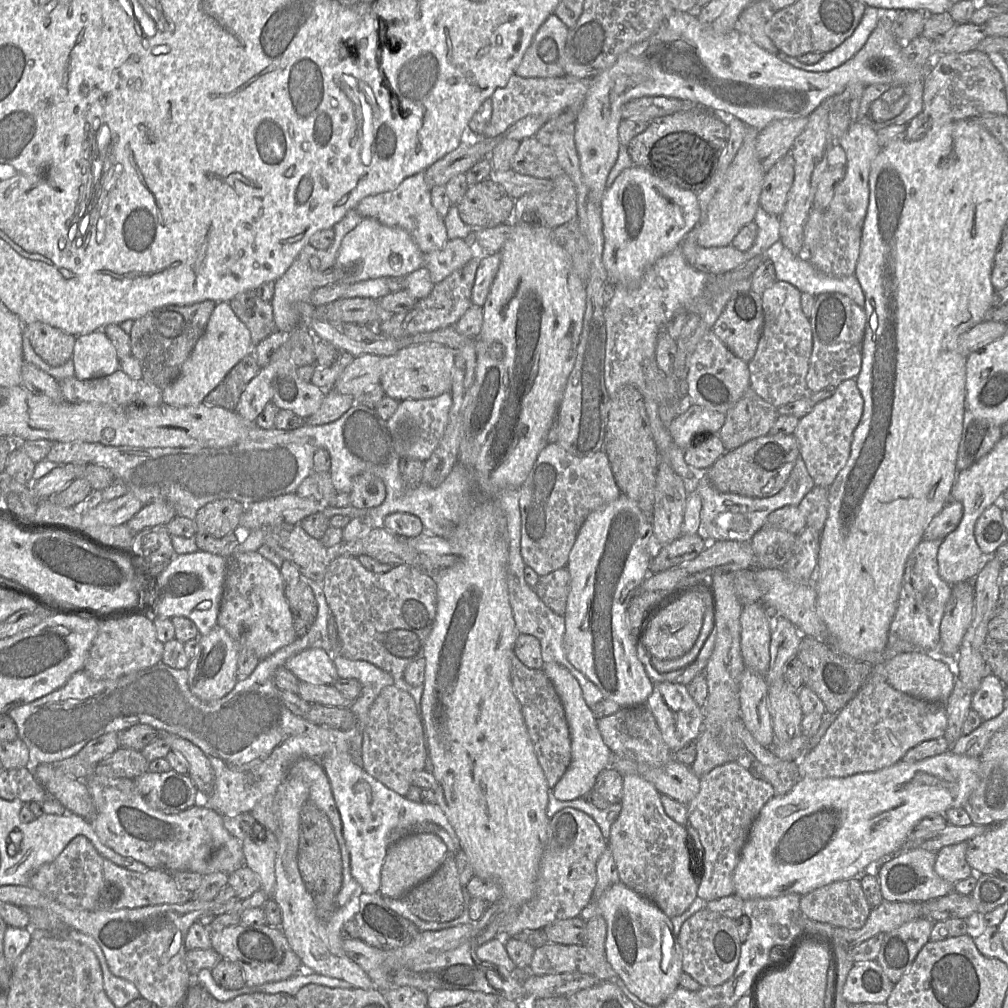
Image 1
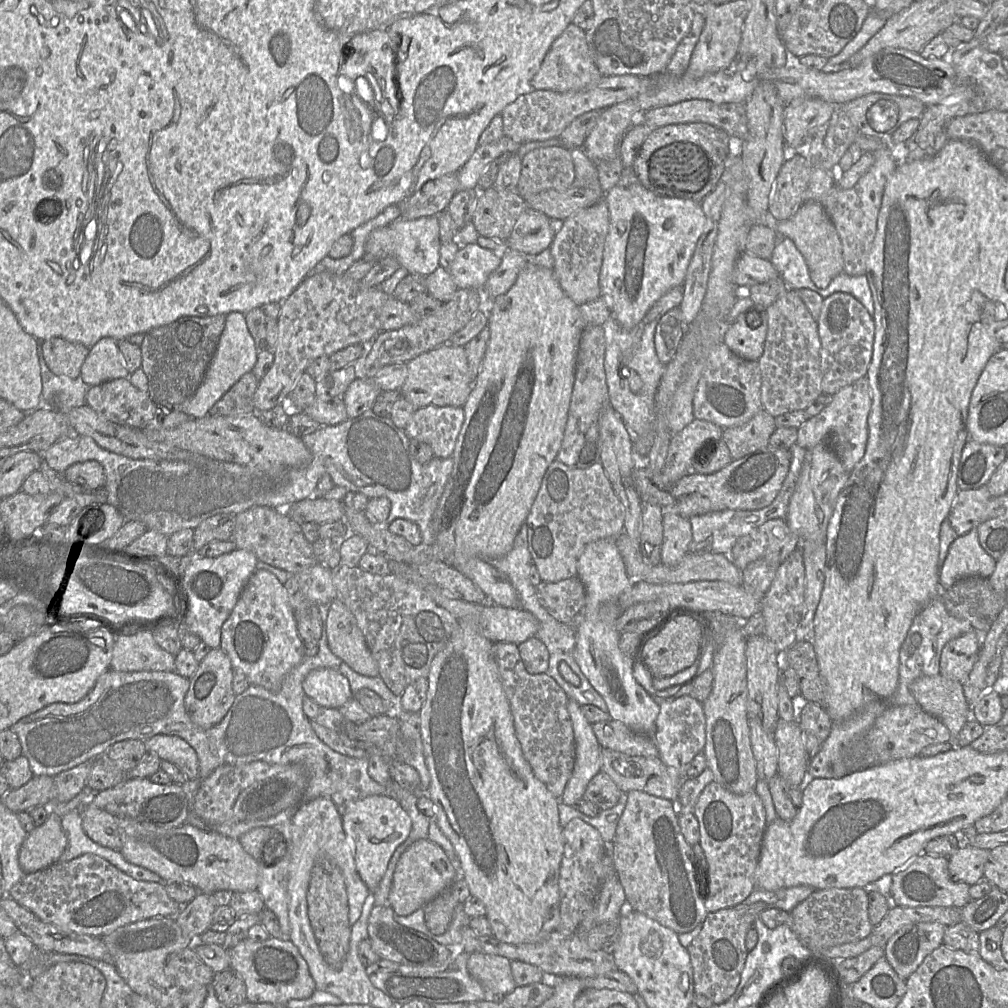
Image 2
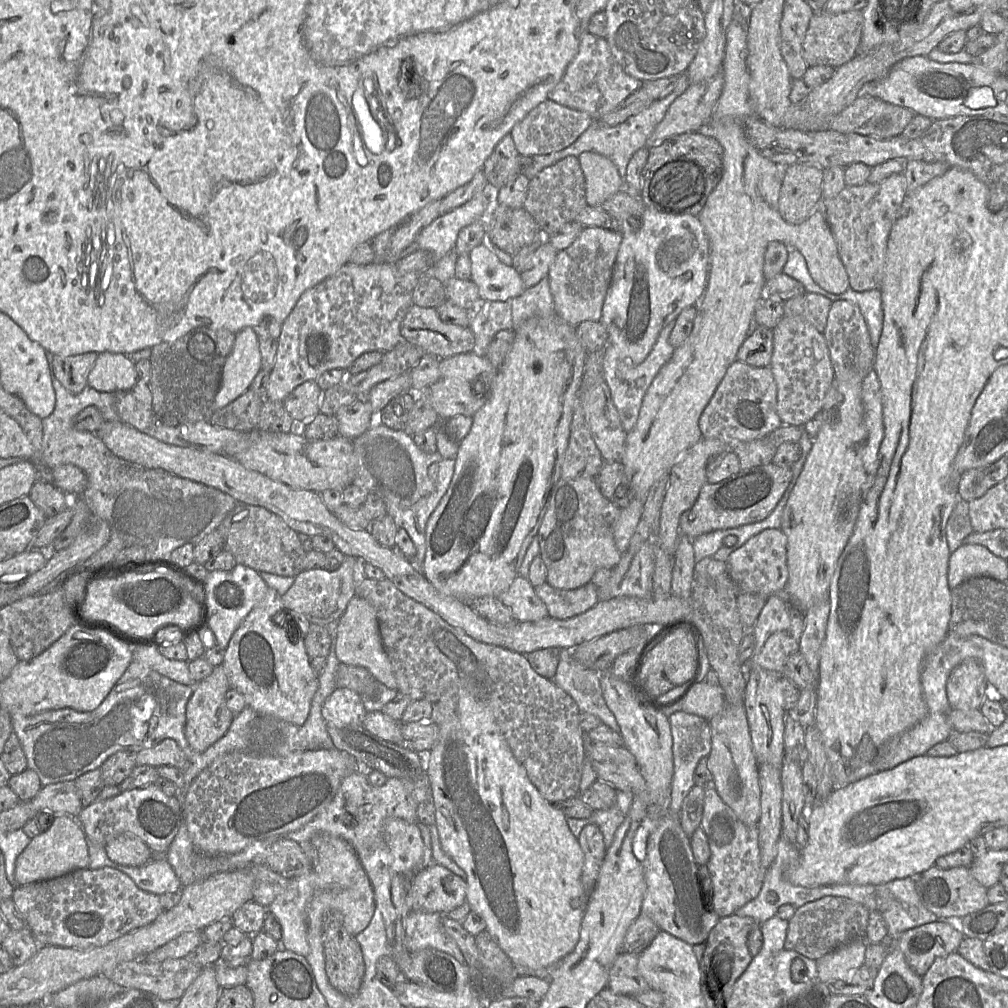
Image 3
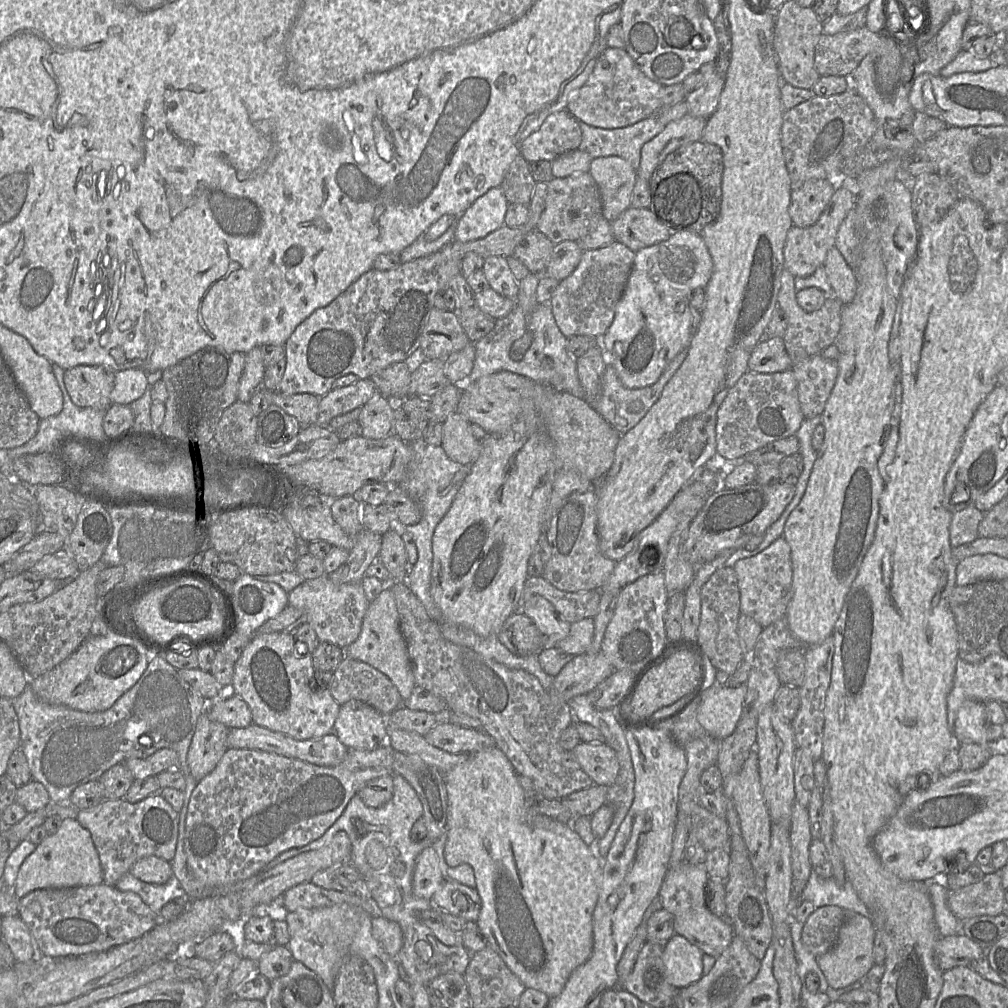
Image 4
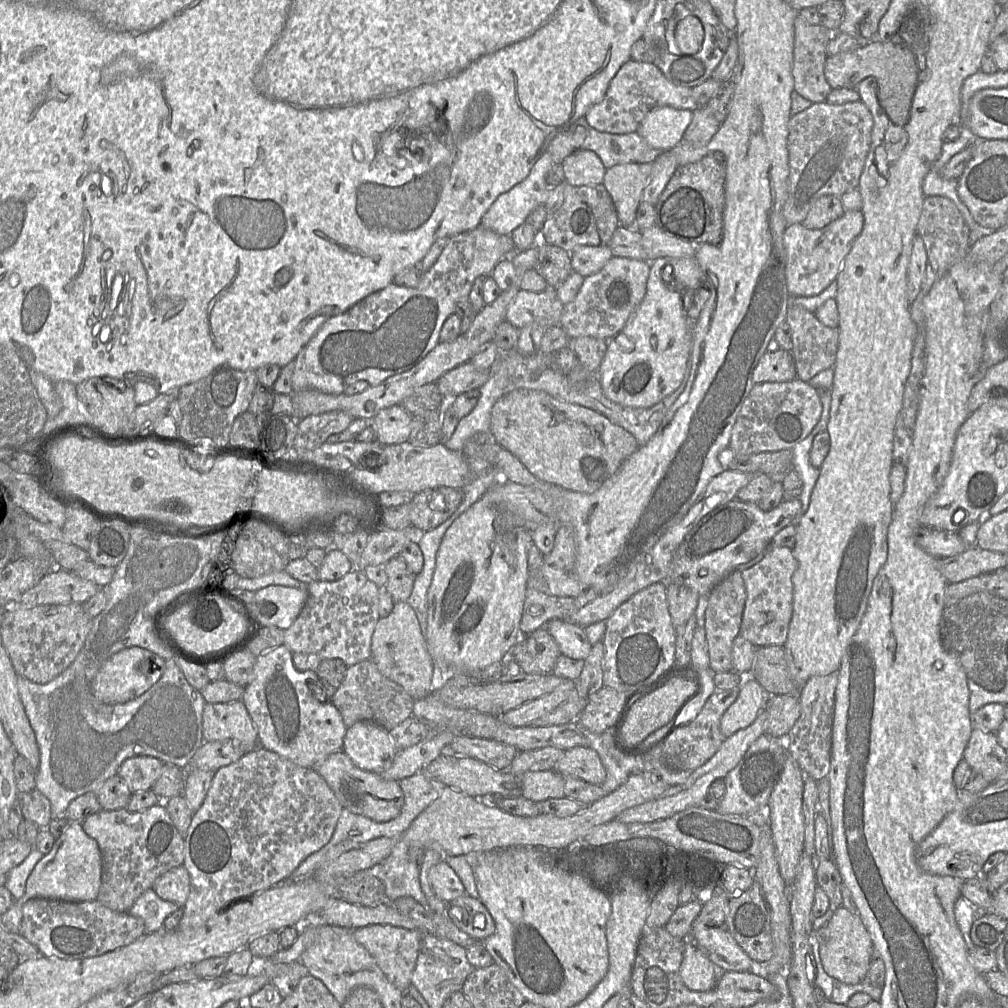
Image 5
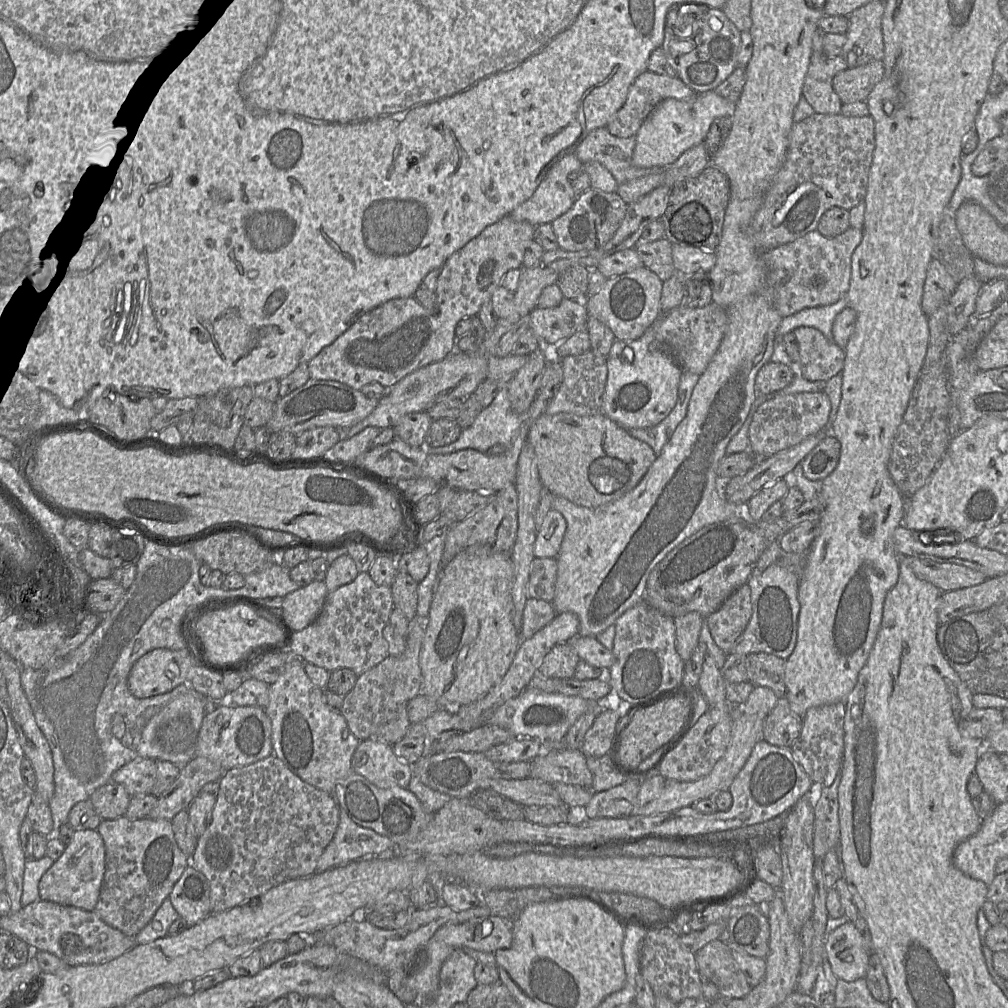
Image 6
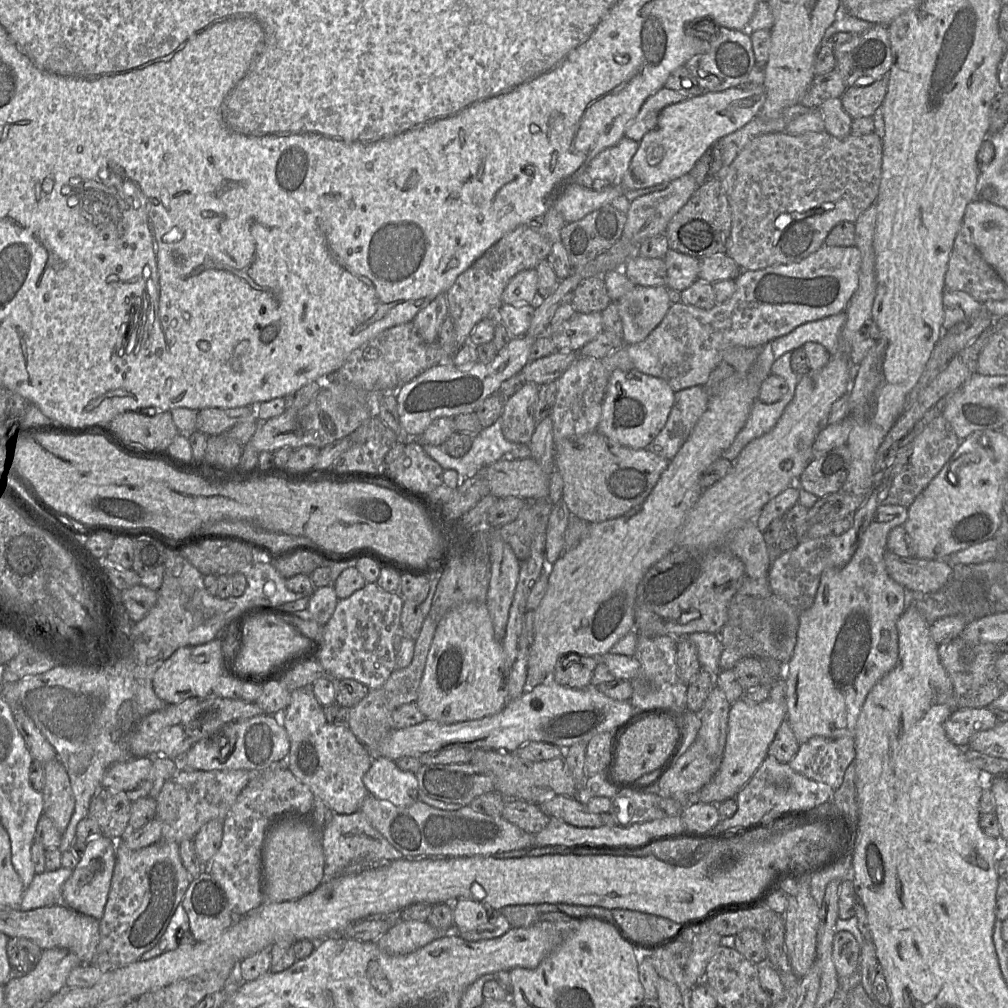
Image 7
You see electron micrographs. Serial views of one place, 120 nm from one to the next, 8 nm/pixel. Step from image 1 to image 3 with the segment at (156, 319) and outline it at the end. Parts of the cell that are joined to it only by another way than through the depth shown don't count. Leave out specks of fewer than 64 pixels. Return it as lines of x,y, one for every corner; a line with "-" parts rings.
198,327
174,342
153,346
149,358
149,386
155,415
172,424
210,421
216,411
215,397
221,388
225,361
234,341
235,334
229,330

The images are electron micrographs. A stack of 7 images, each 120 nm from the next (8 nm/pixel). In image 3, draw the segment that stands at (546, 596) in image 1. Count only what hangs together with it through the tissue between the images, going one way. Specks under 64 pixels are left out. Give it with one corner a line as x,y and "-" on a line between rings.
544,582
534,590
545,603
551,618
570,619
586,612
599,601
598,587
592,582
569,590
555,588

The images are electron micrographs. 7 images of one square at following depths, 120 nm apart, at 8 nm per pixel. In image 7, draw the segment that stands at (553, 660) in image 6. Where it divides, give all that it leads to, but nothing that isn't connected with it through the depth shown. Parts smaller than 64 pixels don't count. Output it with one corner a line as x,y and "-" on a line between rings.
569,653
558,660
550,678
563,686
586,688
598,663
597,657

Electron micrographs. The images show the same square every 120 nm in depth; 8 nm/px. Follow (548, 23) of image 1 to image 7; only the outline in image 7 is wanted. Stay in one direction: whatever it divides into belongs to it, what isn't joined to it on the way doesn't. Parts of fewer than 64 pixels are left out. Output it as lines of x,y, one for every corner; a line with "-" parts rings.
664,86
646,99
638,114
626,125
624,137
639,143
647,132
655,128
659,113
664,107
686,98
685,95

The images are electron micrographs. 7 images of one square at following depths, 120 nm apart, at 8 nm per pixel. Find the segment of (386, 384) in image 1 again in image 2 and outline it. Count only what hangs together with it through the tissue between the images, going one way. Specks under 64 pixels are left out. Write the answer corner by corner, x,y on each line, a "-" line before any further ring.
444,343
411,359
407,362
407,369
407,378
399,392
417,408
429,405
463,408
476,380
470,373
464,347
450,343

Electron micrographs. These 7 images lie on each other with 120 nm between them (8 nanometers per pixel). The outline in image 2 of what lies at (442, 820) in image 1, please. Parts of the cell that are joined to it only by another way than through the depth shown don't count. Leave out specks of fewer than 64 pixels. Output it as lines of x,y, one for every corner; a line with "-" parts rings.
385,795
348,802
339,808
339,812
344,831
353,847
357,872
372,893
384,877
393,853
409,837
412,820
399,801

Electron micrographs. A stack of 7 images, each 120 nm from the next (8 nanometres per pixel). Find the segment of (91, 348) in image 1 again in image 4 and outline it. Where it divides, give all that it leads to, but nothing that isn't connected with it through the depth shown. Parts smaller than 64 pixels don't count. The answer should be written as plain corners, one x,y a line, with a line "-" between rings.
138,368
114,373
114,387
110,394
112,404
128,406
138,400
149,385
149,376

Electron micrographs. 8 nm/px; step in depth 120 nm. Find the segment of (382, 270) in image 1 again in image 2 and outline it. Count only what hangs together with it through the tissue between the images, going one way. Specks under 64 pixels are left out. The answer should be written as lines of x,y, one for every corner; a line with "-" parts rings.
436,216
423,217
416,220
397,218
390,224
374,229
365,243
365,255
362,259
395,258
402,268
409,273
429,275
439,266
440,259
440,227

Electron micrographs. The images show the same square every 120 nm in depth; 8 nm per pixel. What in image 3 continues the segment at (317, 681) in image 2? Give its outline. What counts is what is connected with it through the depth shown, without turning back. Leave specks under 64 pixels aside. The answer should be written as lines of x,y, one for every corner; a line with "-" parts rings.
336,688
322,706
326,723
337,728
362,726
367,712
361,696
348,688

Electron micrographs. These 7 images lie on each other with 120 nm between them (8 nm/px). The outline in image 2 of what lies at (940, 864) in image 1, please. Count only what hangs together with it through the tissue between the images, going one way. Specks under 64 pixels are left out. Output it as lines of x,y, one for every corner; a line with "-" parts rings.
975,846
959,848
948,857
948,870
953,881
973,885
984,878
984,866
990,850

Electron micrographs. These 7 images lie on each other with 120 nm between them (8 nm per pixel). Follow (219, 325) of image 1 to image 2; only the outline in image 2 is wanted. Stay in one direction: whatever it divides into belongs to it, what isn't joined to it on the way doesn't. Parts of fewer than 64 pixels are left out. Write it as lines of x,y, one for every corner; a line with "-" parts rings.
232,311
225,316
225,328
219,339
214,359
207,371
205,379
195,394
186,400
181,411
191,418
202,418
209,415
214,404
246,373
253,371
257,361
255,341
248,330
242,312

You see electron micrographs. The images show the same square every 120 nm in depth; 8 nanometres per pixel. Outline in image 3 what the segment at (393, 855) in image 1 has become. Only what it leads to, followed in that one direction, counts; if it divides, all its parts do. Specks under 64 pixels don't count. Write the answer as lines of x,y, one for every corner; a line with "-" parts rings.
435,862
415,874
410,891
417,912
447,914
467,901
465,879

